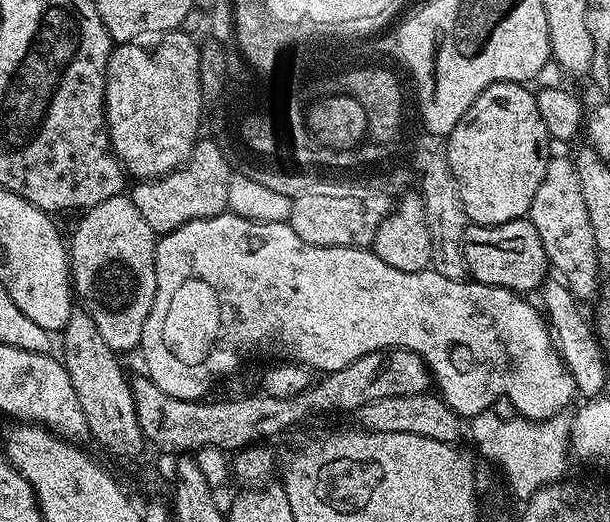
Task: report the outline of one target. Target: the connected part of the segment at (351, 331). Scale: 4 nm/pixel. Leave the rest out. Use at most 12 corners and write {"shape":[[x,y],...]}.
{"shape":[[230,213],[155,245],[139,347],[206,400],[250,355],[406,347],[464,419],[577,395],[518,292]]}

